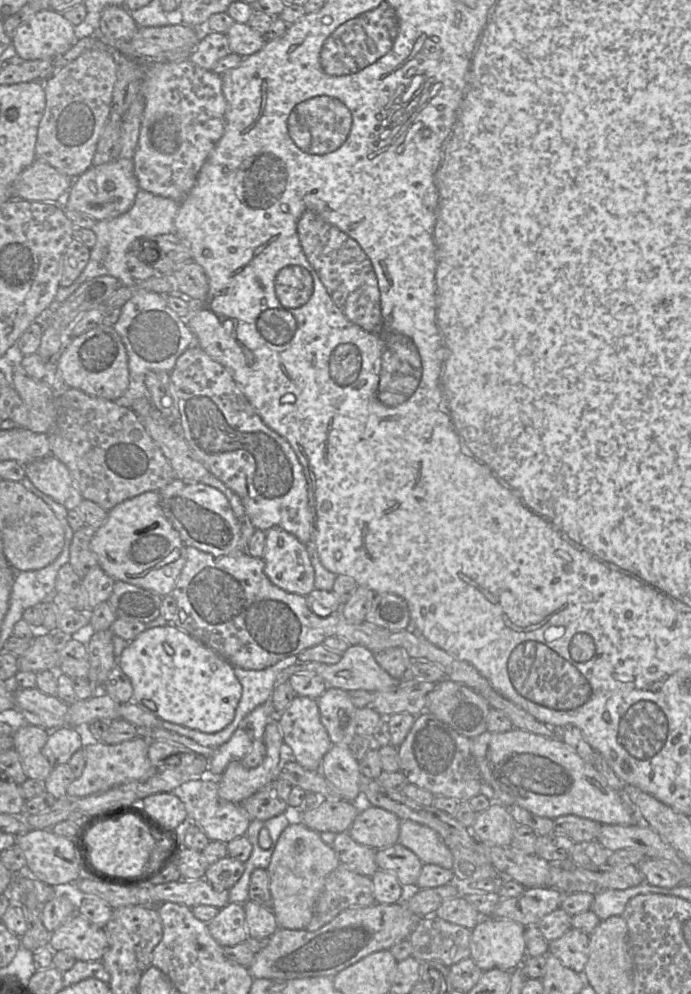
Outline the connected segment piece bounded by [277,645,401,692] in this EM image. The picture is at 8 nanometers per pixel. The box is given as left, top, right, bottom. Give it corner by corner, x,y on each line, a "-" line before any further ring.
350,645
342,654
341,660
336,664
320,662
300,662
284,669
277,679
277,684
288,681
294,674
316,674
320,676
328,688
339,688
345,691
366,690
369,692
394,690
401,680
389,675
380,667
374,657
374,653
364,646

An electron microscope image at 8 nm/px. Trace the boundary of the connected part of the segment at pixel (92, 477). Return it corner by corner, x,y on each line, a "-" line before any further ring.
69,388
57,395
56,425
48,434
50,455
65,464
81,496
106,511
144,492
159,491
176,479
137,415
114,401

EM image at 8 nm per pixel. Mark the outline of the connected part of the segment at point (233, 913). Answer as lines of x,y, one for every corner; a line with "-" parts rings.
228,903
208,923
208,928
211,936
222,947
244,943
249,936
243,904

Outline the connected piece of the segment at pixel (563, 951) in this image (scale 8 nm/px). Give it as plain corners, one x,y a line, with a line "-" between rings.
571,928
549,943
548,954
558,958
570,970
583,974
589,958
589,934

